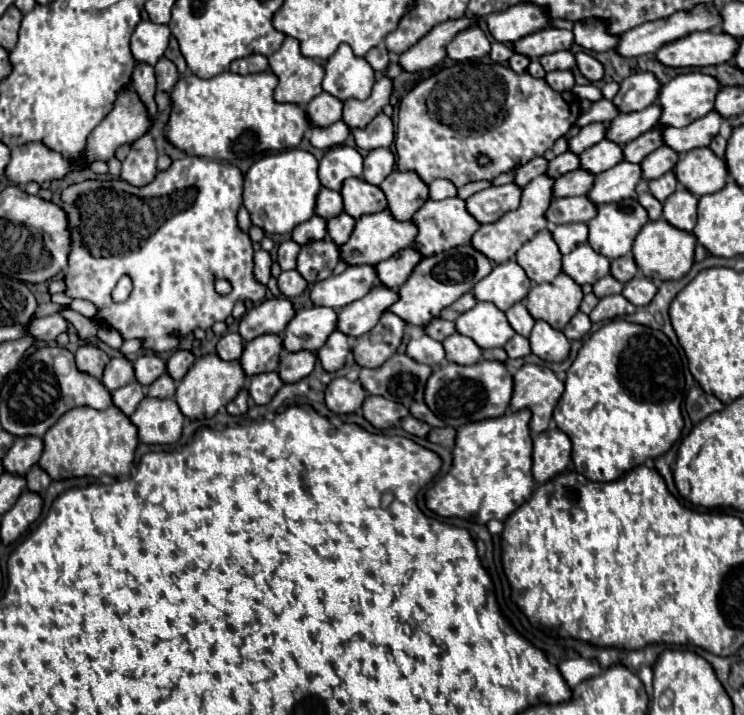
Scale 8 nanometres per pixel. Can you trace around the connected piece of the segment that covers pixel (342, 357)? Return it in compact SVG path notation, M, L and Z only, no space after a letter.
M334 331L328 337L328 341L324 343L324 347L316 351L316 357L318 357L320 365L324 367L324 371L334 373L334 371L344 367L348 353L350 353L348 337L344 333L340 333L340 331Z

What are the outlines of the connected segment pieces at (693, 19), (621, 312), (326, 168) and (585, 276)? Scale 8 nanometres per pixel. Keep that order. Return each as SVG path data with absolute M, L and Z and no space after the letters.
M704 5L704 9L696 9L696 13L676 13L676 17L668 17L668 21L650 21L648 25L640 25L640 29L622 33L616 45L616 53L628 59L652 55L666 43L672 43L694 31L716 29L718 25L718 11L714 11L710 5Z
M608 295L608 297L602 297L600 303L594 307L594 311L590 313L590 321L598 323L606 319L616 319L616 317L630 315L634 311L636 307L624 295Z
M348 145L332 147L320 161L318 177L322 187L332 191L342 189L342 181L348 177L362 177L362 157Z
M580 245L562 257L562 267L578 285L584 285L606 277L610 273L610 259L596 253L590 245Z

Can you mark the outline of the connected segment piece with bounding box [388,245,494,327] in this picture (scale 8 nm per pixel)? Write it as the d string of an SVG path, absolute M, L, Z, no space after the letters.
M462 245L454 249L452 253L438 253L432 257L422 259L408 281L398 289L398 301L388 307L390 313L398 315L404 323L426 327L432 319L440 315L440 311L448 305L452 305L458 297L472 291L474 285L484 279L492 271L492 261L488 261L482 253L476 253L470 245Z

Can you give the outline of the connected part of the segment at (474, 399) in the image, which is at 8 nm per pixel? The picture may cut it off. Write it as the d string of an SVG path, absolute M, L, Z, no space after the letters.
M482 359L474 365L446 363L434 371L426 383L426 405L450 427L462 427L472 421L482 421L490 417L500 417L508 411L512 399L512 373L502 361Z

